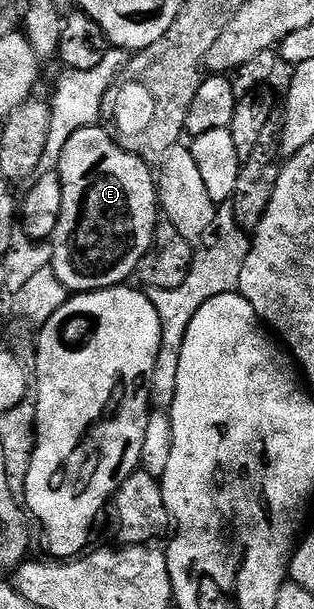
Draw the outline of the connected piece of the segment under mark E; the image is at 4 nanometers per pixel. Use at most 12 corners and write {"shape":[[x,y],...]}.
{"shape":[[69,138],[52,236],[70,293],[121,287],[160,222],[151,164]]}

